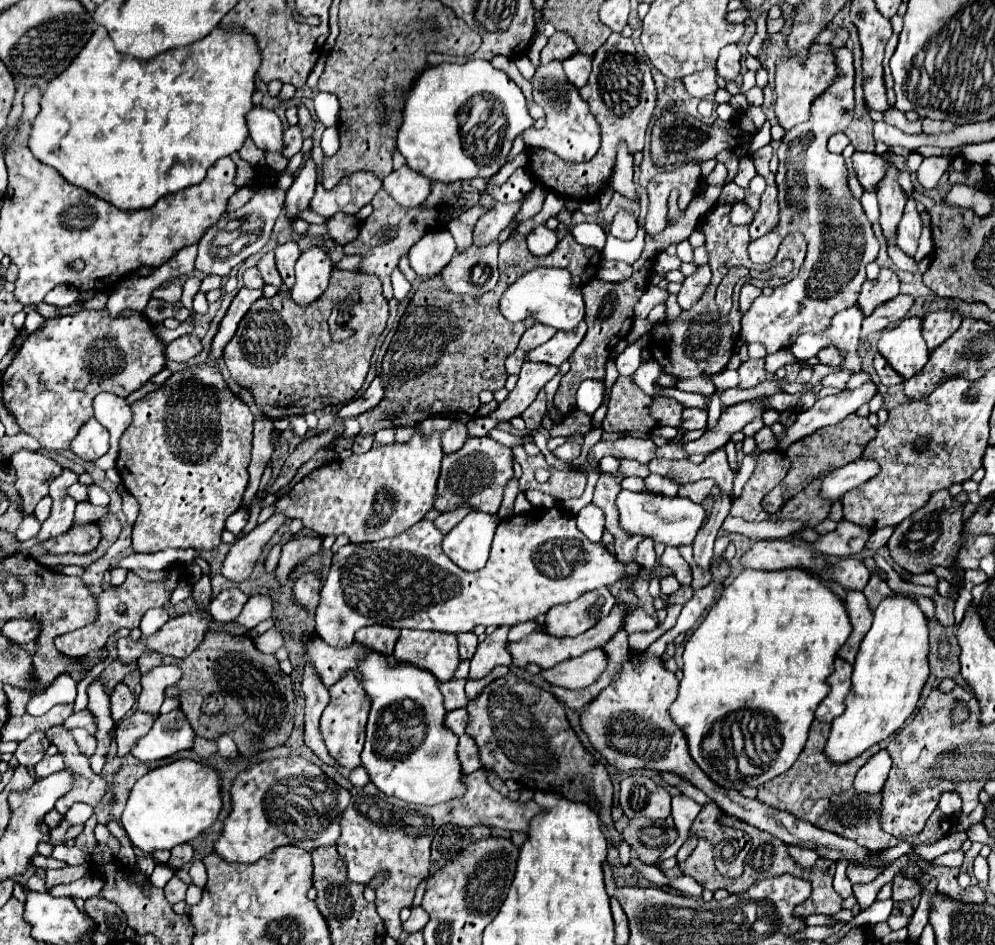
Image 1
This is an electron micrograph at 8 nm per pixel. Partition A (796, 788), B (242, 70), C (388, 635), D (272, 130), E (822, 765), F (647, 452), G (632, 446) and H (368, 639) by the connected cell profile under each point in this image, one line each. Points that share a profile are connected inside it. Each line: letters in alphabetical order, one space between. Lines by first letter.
A E
B
C H
D
F G

